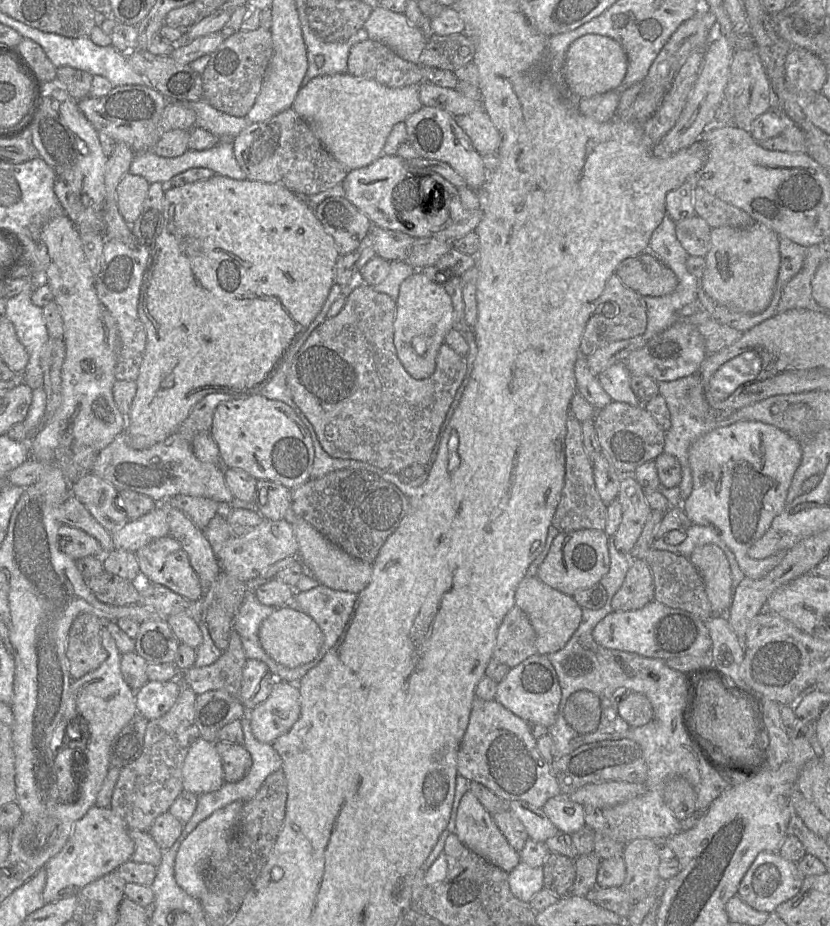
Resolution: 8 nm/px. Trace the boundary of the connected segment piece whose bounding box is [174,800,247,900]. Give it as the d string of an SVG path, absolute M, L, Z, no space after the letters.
M237 800L216 811L201 821L184 839L177 852L174 864L174 877L177 884L191 897L200 900L205 884L205 871L210 861L224 859L230 842L237 831L244 804L247 801Z

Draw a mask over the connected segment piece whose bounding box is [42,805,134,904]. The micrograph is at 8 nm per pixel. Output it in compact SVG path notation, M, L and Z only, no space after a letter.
M91 807L73 826L71 834L62 847L44 866L47 878L43 900L53 903L76 895L86 885L115 871L129 861L134 852L134 842L128 834L124 820L110 807Z

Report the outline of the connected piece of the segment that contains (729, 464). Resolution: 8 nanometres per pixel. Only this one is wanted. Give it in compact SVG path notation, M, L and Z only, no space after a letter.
M739 421L716 428L689 448L693 488L682 502L683 511L693 524L707 526L720 536L747 578L764 577L787 552L761 560L748 555L749 548L787 506L787 491L801 458L801 446L796 439L774 425L759 421Z

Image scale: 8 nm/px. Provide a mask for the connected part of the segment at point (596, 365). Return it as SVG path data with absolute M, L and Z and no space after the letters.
M641 335L627 340L609 343L586 357L590 371L597 377L613 364L623 361L631 352L643 347L648 341Z

